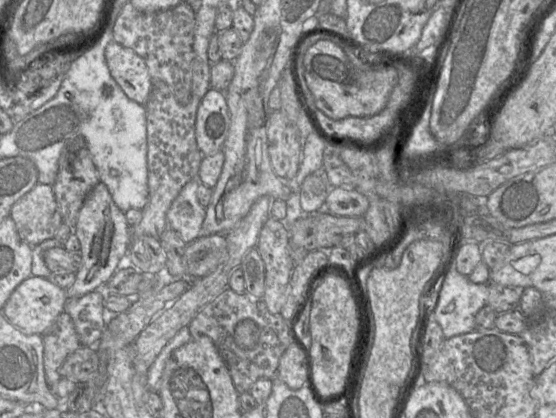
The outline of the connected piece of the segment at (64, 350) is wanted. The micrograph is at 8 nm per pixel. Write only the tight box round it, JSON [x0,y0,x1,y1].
[42,312,81,387]

